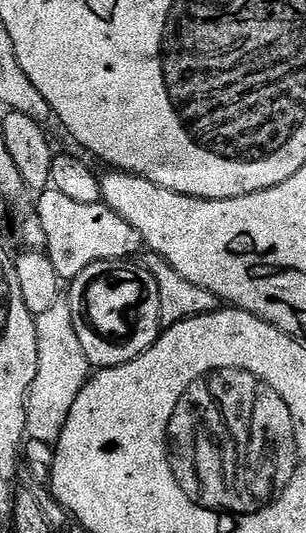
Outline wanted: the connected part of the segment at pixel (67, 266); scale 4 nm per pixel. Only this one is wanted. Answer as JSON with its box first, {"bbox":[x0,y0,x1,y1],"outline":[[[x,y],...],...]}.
{"bbox":[36,188,144,280],"outline":[[[47,188],[37,195],[36,209],[40,216],[40,224],[44,224],[44,236],[46,244],[44,253],[52,260],[52,268],[56,268],[59,279],[73,280],[97,262],[120,262],[133,259],[134,253],[143,249],[144,243],[140,232],[124,220],[105,202],[96,204],[79,204],[77,200],[71,200]]]}

